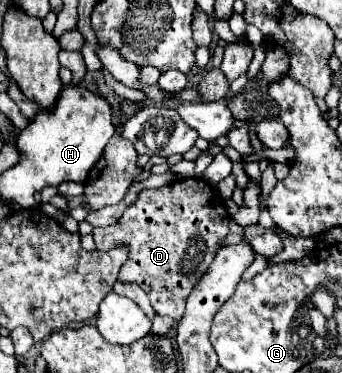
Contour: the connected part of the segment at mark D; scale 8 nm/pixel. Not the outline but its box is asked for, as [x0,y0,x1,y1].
[92,178,230,322]

